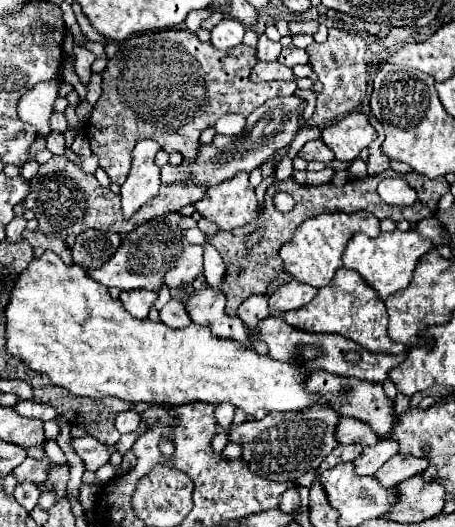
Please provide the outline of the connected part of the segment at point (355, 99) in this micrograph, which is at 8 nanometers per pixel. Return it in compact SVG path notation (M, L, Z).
M329 29L329 37L325 43L311 43L305 51L309 55L309 63L317 73L319 81L323 83L321 93L317 93L317 107L315 113L305 119L307 127L327 127L333 121L353 113L365 99L367 91L367 69L365 69L365 49L367 43L363 37L343 31L343 29Z

